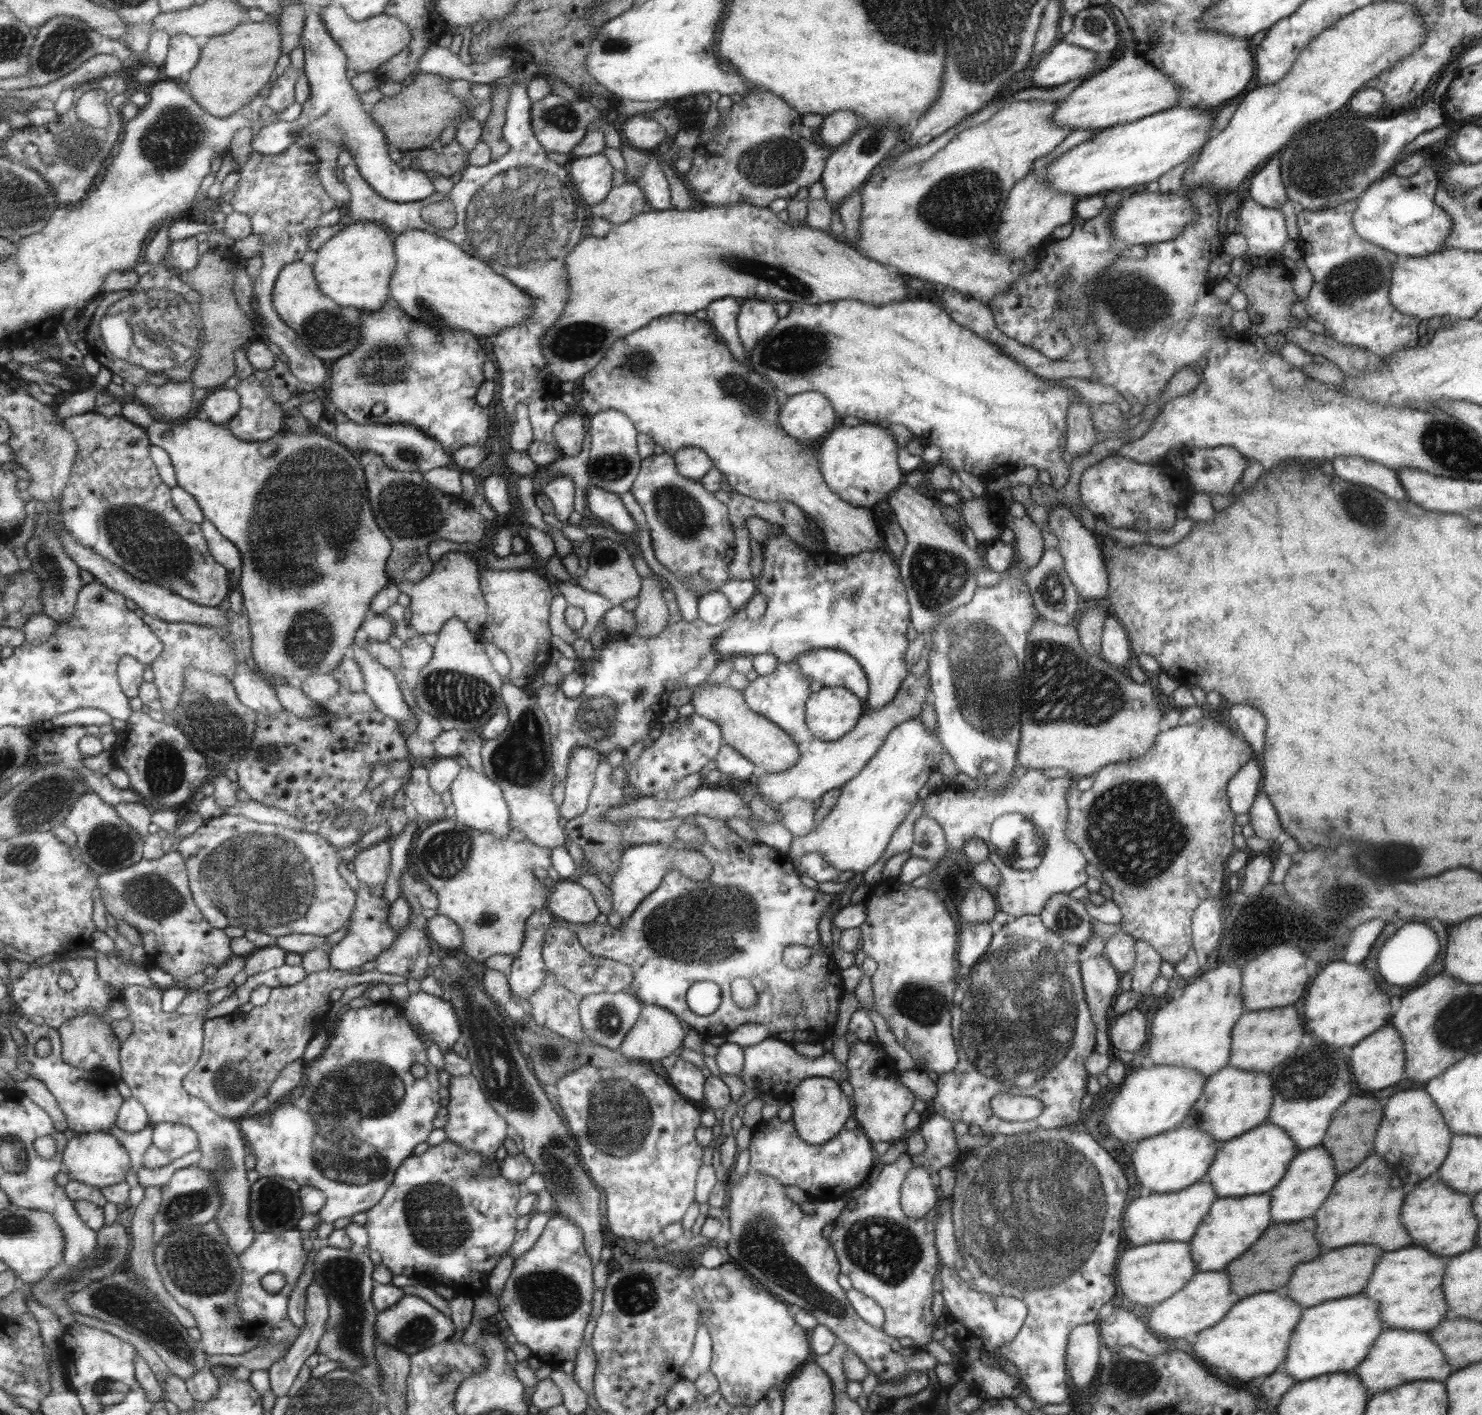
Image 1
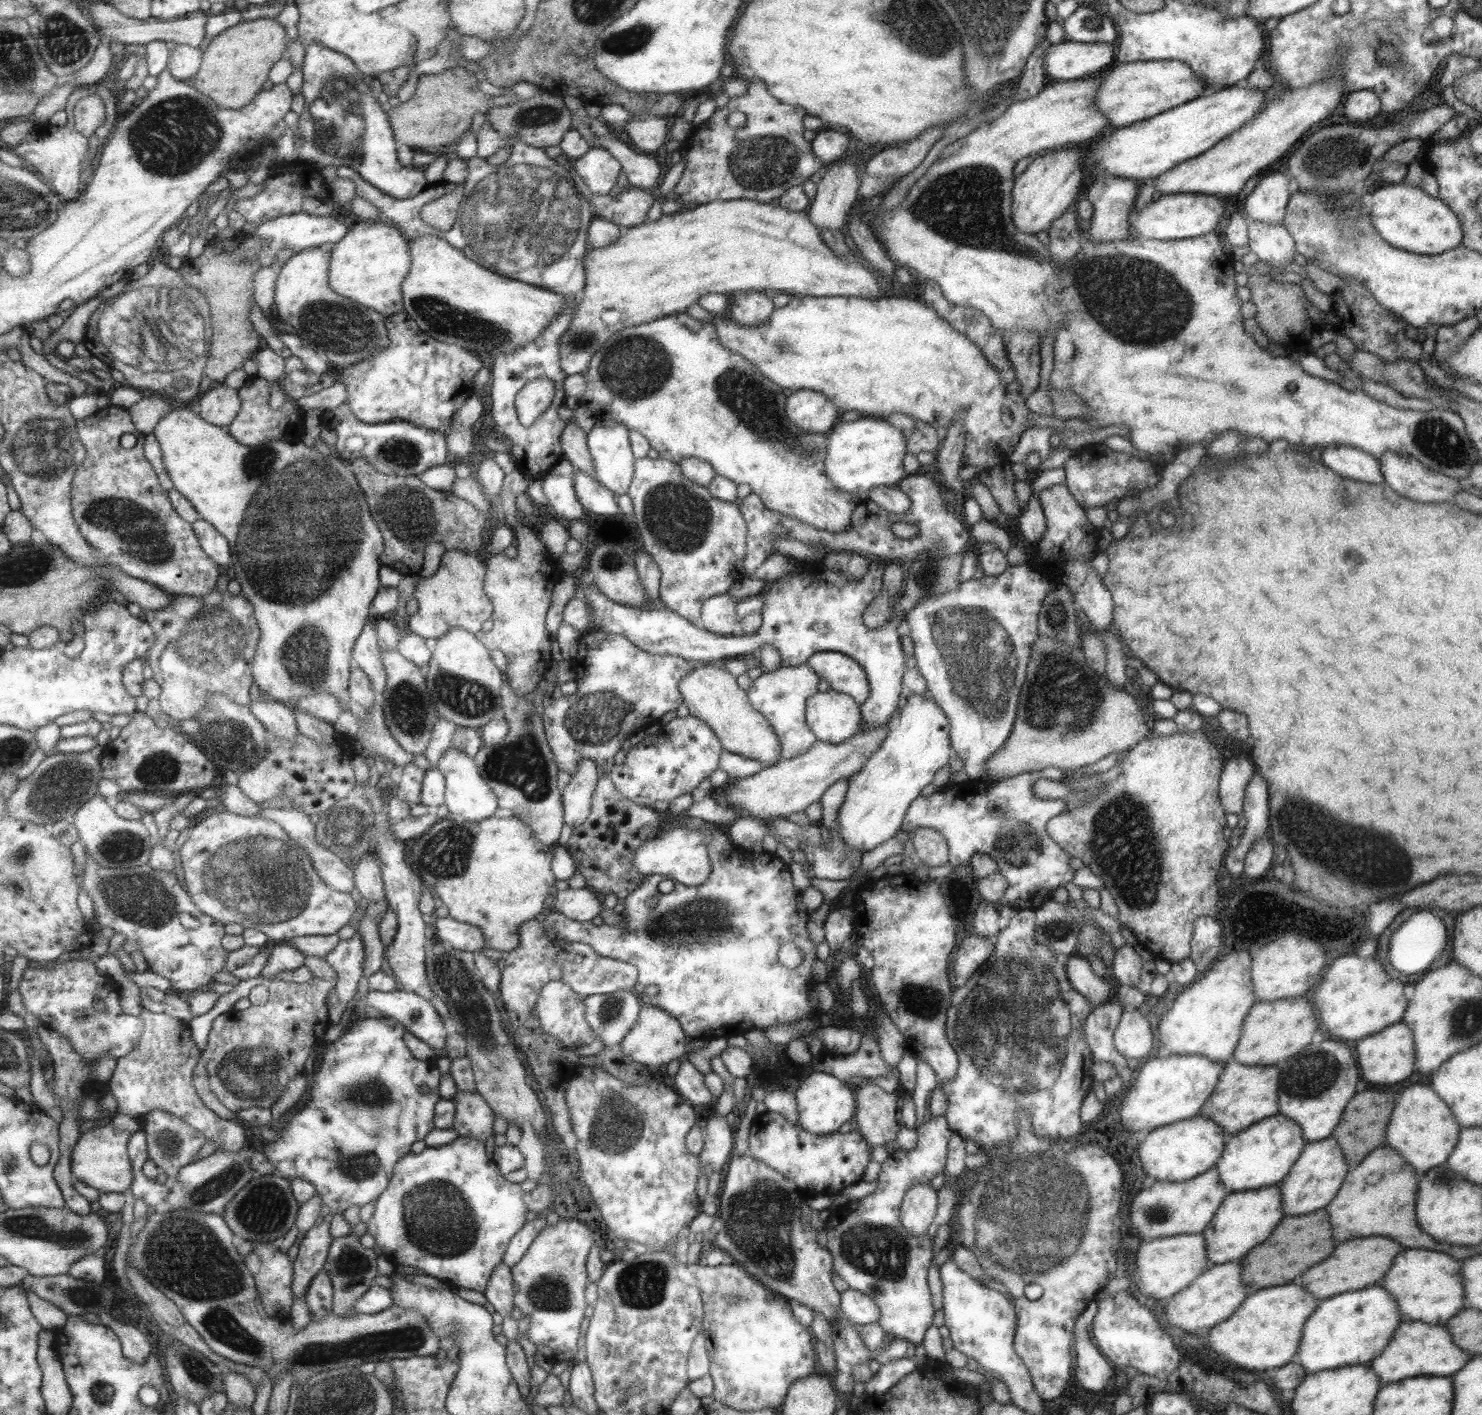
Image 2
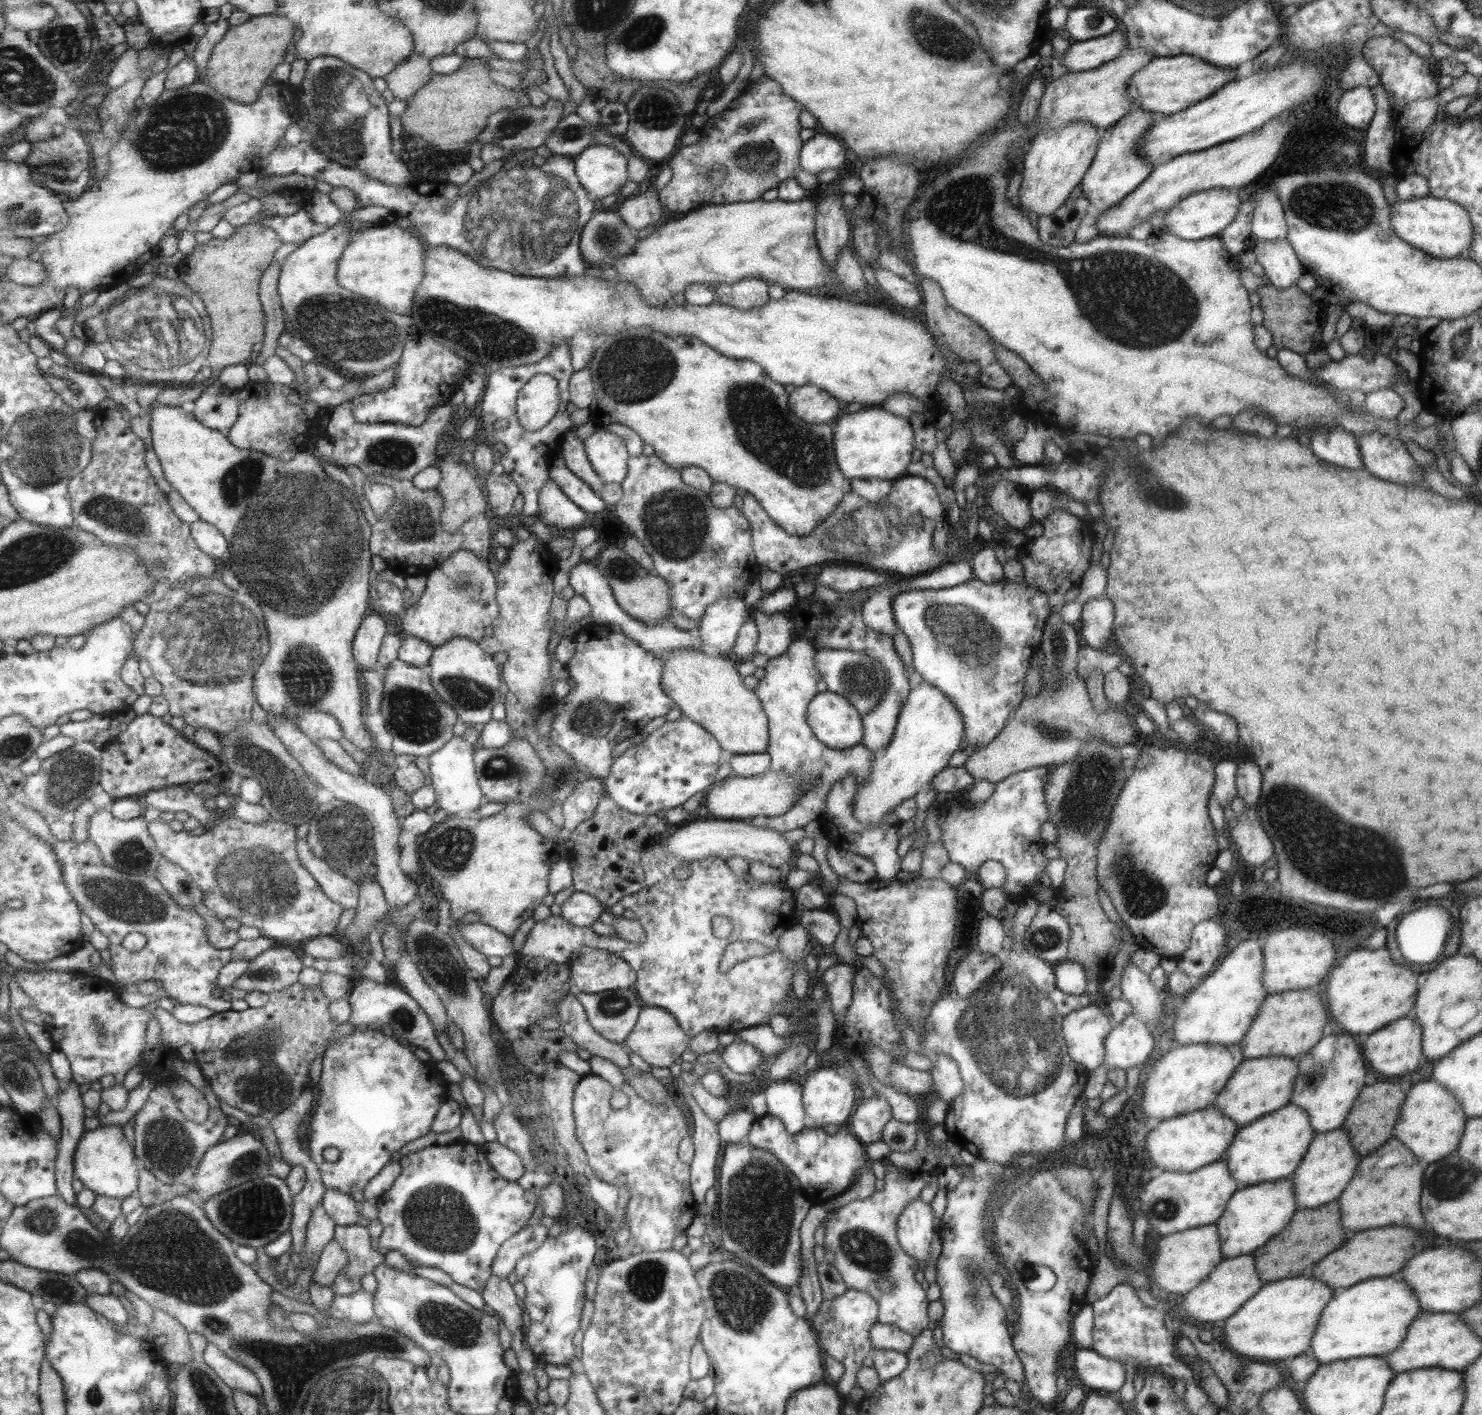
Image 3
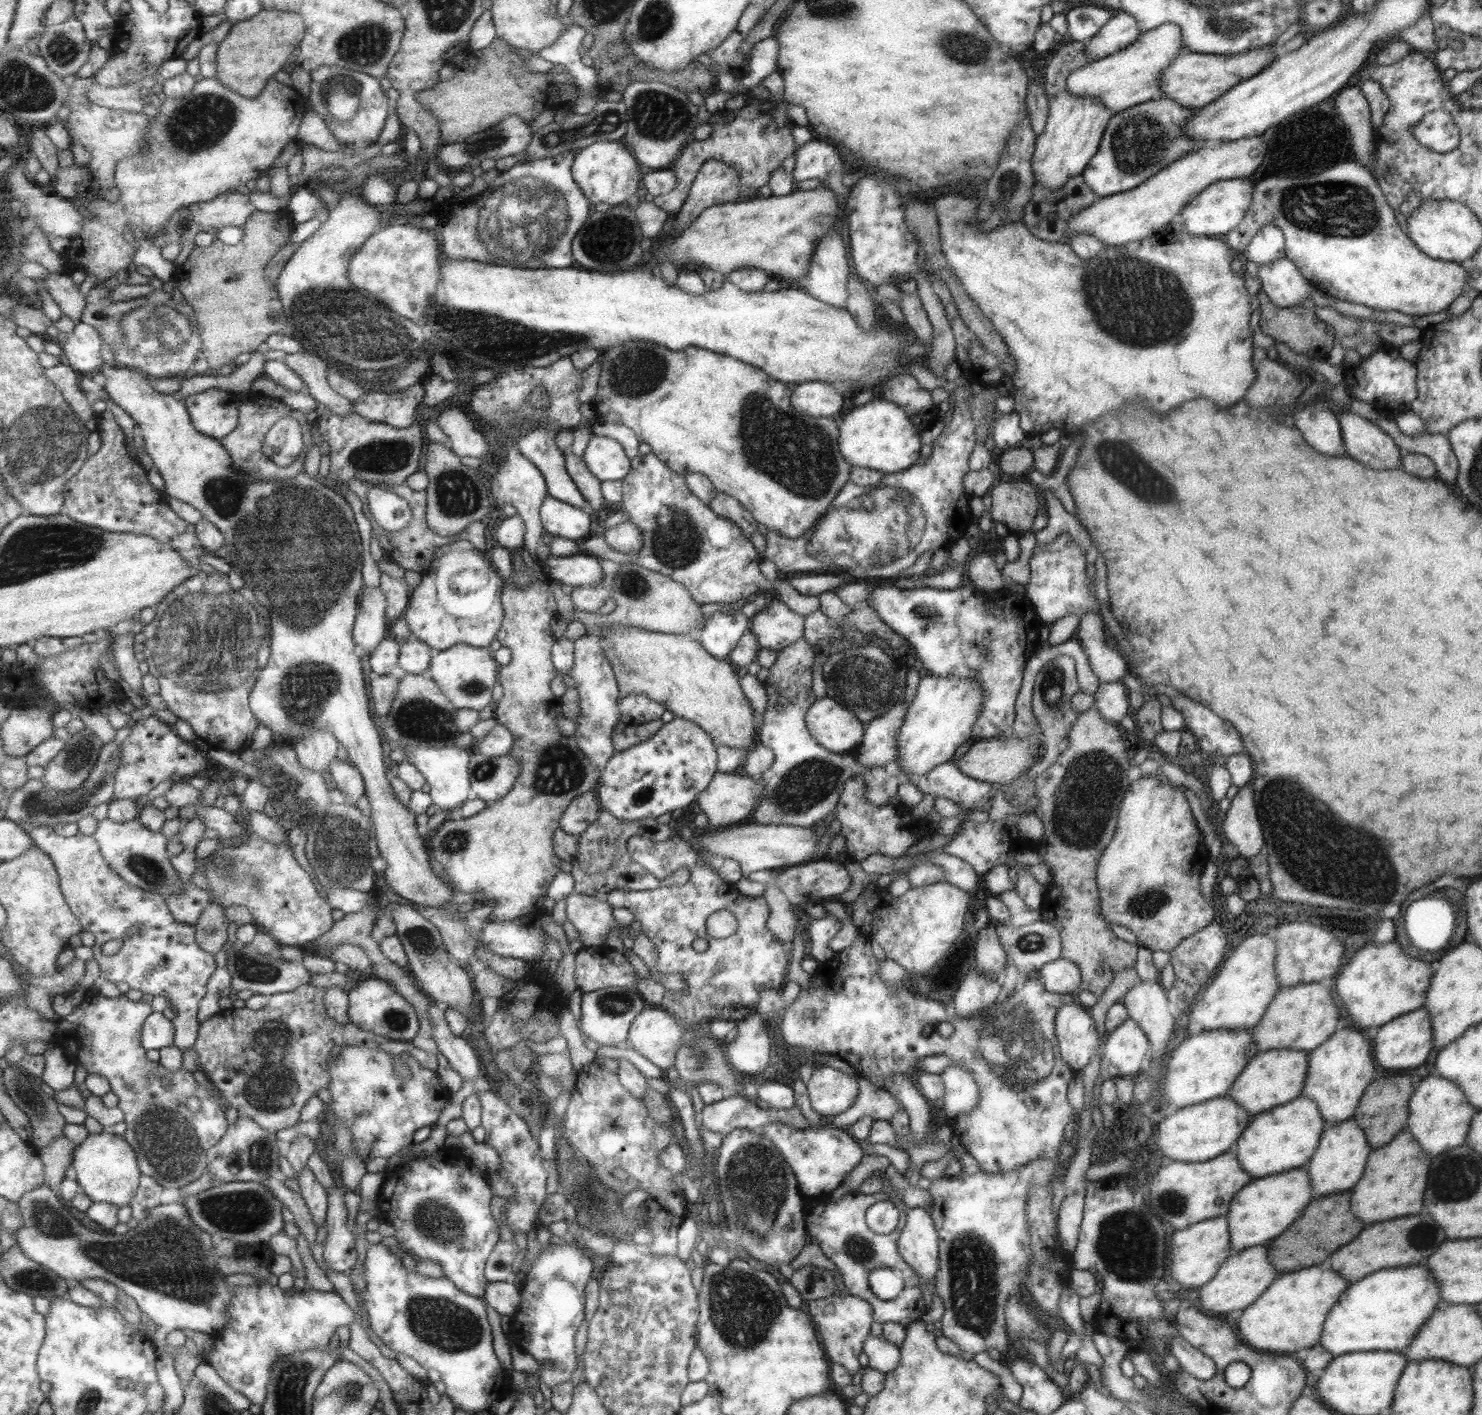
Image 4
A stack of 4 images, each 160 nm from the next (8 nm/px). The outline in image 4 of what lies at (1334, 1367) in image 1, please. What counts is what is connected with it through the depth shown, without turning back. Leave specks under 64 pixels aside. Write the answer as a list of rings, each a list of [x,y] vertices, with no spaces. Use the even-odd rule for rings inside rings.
[[[1421,1263],[1376,1270],[1348,1284],[1324,1318],[1319,1343],[1333,1356],[1359,1350],[1399,1353],[1409,1346],[1440,1301],[1438,1282]]]

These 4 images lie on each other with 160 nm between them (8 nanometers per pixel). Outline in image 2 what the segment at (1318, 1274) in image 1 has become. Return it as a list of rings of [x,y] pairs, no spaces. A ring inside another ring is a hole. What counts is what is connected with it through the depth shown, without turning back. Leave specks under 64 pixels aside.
[[[1371,1235],[1371,1238],[1353,1238],[1343,1244],[1339,1244],[1333,1254],[1323,1259],[1323,1262],[1311,1266],[1301,1276],[1303,1288],[1308,1290],[1315,1298],[1331,1298],[1335,1294],[1345,1291],[1356,1291],[1367,1285],[1379,1283],[1384,1274],[1389,1270],[1395,1254],[1401,1250],[1397,1242],[1391,1242],[1389,1238]]]

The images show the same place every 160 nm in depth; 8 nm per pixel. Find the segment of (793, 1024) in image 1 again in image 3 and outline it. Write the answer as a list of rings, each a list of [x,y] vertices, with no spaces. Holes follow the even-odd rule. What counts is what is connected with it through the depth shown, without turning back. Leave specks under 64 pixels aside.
[[[664,842],[646,846],[640,852],[640,866],[643,869],[644,887],[633,894],[621,897],[618,902],[624,910],[631,910],[636,915],[636,921],[642,926],[646,938],[643,944],[631,944],[619,937],[605,937],[593,933],[591,927],[573,926],[561,915],[552,915],[537,921],[526,935],[520,946],[518,955],[527,958],[546,958],[551,962],[567,962],[568,955],[582,946],[590,946],[599,950],[612,952],[623,958],[635,971],[635,982],[632,989],[641,1002],[649,1006],[658,1006],[672,1014],[679,1028],[688,1037],[699,1034],[699,1031],[709,1029],[717,1033],[727,1031],[737,1032],[747,1027],[767,1024],[772,1015],[771,1009],[776,1004],[781,1008],[778,1012],[787,1016],[792,1008],[794,998],[791,991],[791,976],[795,966],[786,957],[776,950],[779,935],[790,925],[799,922],[794,919],[793,905],[795,895],[785,882],[757,882],[748,872],[733,874],[725,864],[725,860],[709,857],[693,865],[691,862],[676,860],[668,856]],[[685,865],[691,869],[689,878],[677,880],[673,876],[673,869]],[[713,916],[726,916],[733,922],[729,938],[717,938],[711,930]],[[735,940],[754,941],[767,946],[771,952],[762,957],[750,957],[733,965],[727,972],[721,973],[717,969],[718,962],[723,954],[723,948]]]

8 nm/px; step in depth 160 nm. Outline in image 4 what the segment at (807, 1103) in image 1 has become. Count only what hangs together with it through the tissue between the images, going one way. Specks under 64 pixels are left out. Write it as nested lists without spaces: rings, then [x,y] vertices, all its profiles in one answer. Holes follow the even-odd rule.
[[[824,1065],[815,1067],[806,1088],[811,1108],[822,1118],[847,1110],[859,1091],[855,1075]]]

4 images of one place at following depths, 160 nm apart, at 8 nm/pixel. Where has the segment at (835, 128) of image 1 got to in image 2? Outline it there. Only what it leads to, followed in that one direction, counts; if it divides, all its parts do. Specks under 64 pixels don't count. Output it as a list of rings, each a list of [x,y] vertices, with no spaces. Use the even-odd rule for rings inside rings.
[[[823,127],[810,140],[811,151],[823,163],[823,168],[841,160],[849,150],[849,142],[853,142],[847,133],[831,131]]]

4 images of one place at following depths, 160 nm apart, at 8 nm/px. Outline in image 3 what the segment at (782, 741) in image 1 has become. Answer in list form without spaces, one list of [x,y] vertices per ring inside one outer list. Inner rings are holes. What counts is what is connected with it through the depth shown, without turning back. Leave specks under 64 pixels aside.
[[[675,650],[675,652],[667,652],[659,658],[663,661],[660,686],[675,707],[681,711],[682,717],[699,724],[712,737],[715,737],[721,749],[728,750],[733,755],[764,751],[768,743],[768,719],[763,713],[757,695],[753,690],[745,688],[742,676],[737,673],[736,660],[730,656],[714,655],[704,650]]]

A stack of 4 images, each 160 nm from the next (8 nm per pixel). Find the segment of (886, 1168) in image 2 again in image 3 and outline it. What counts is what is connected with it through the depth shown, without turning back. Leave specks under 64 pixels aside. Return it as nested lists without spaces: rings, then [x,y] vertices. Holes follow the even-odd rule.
[[[942,1124],[932,1125],[927,1132],[931,1134],[931,1138],[929,1137],[923,1154],[915,1153],[913,1149],[907,1152],[888,1152],[881,1160],[884,1167],[883,1189],[874,1191],[863,1200],[853,1200],[844,1206],[833,1208],[824,1228],[825,1250],[833,1253],[832,1265],[839,1271],[846,1290],[871,1295],[878,1304],[877,1322],[896,1326],[911,1337],[926,1328],[930,1301],[925,1297],[926,1285],[919,1278],[922,1267],[899,1246],[896,1222],[907,1203],[917,1199],[921,1190],[943,1172],[946,1161],[939,1146],[949,1141],[947,1132]],[[883,1279],[894,1284],[888,1292],[878,1289],[878,1282]]]

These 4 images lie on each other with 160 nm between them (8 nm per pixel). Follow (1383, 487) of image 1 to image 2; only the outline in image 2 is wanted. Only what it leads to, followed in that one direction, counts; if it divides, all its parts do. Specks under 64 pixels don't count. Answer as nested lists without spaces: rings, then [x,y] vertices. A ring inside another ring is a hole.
[[[1325,445],[1320,461],[1340,477],[1373,484],[1383,483],[1377,459],[1349,445]]]

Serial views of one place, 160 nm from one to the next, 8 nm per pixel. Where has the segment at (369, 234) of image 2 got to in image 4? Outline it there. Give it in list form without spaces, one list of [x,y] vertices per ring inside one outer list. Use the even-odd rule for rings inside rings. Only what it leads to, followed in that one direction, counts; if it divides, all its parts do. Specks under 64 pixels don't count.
[[[391,224],[373,234],[351,261],[351,282],[359,288],[373,292],[377,298],[383,298],[391,310],[411,318],[413,322],[423,324],[423,310],[431,304],[431,296],[437,288],[439,276],[439,258],[441,246],[432,230],[414,228],[405,224]]]

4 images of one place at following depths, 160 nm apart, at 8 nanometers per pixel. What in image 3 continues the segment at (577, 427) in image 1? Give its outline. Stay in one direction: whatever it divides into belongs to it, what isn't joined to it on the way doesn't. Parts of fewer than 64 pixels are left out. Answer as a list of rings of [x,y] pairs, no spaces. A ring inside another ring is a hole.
[[[574,427],[569,429],[563,436],[561,455],[565,466],[580,478],[593,492],[599,493],[602,489],[602,478],[595,474],[591,464],[587,460],[584,443],[574,433]]]

